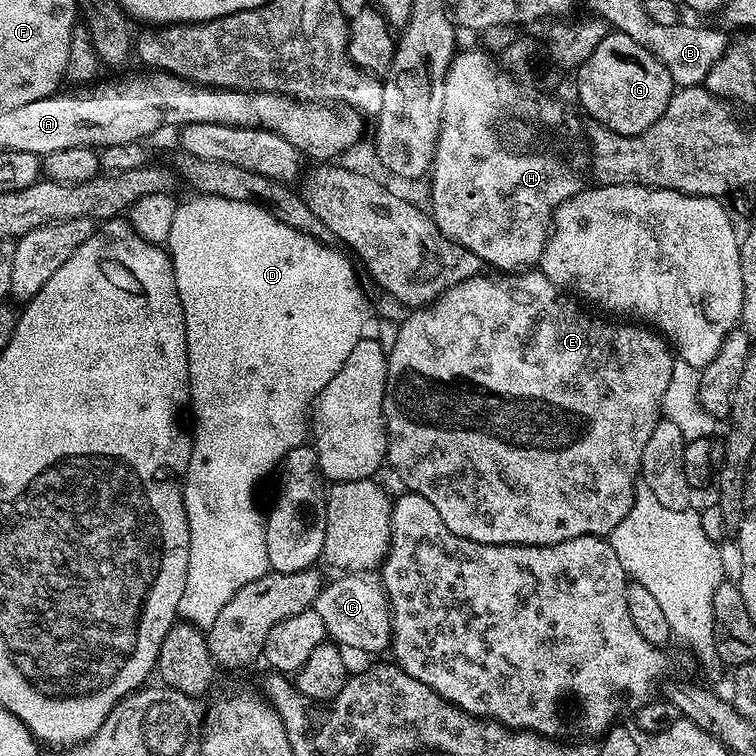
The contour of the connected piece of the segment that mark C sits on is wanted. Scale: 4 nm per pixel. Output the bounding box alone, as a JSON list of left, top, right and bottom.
[314,574,392,652]

